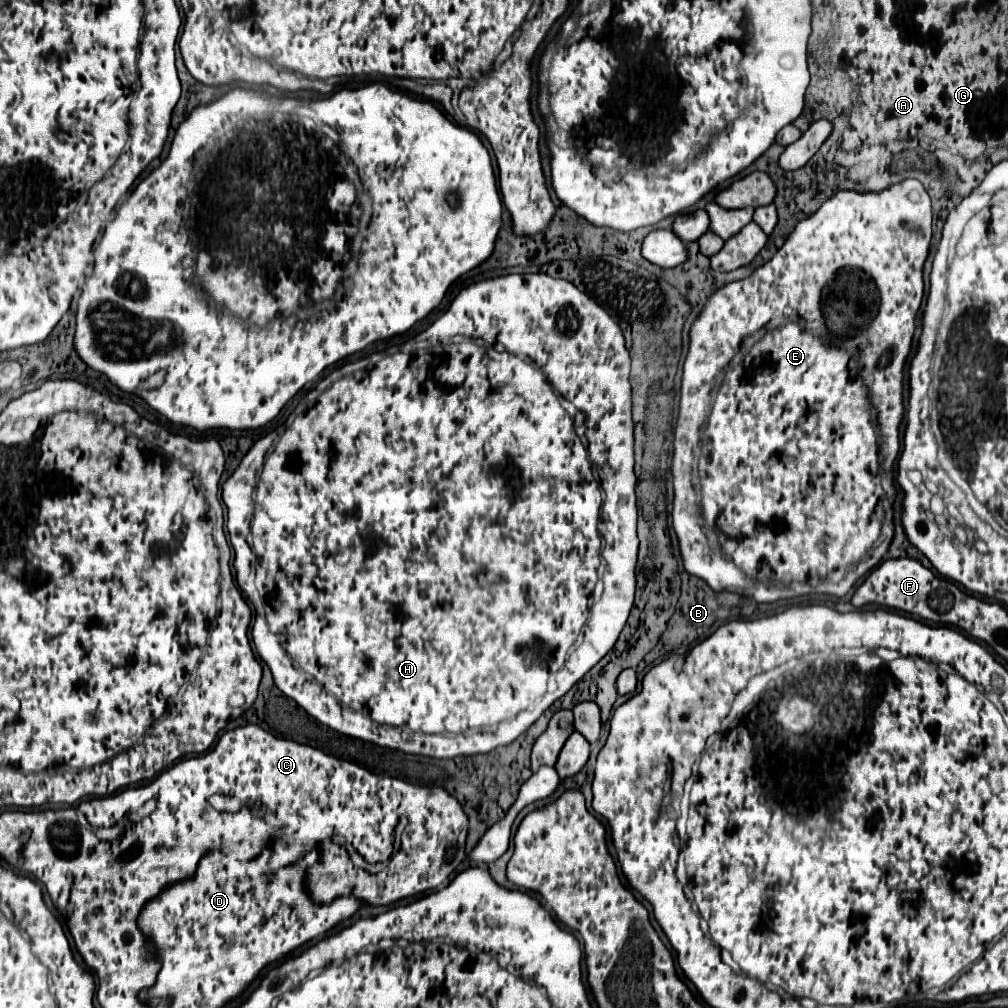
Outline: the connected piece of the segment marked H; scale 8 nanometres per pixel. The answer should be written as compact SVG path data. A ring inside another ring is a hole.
M508 274L466 286L454 298L450 308L428 330L424 330L418 340L430 342L430 348L410 354L375 352L344 364L343 367L350 367L350 373L326 388L316 402L308 402L308 406L294 420L284 423L277 436L270 434L258 440L246 452L240 466L224 482L222 500L228 508L226 528L236 556L236 584L256 610L252 640L258 656L272 670L274 684L280 692L302 706L312 718L340 734L408 754L454 759L456 756L486 754L516 740L544 714L544 710L562 698L608 654L630 616L634 606L639 548L630 354L624 346L620 326L602 306L590 300L572 282L556 280L548 274ZM456 334L474 340L484 338L488 342L502 342L504 352L476 346L474 342L454 344L450 340ZM554 390L586 414L590 458L574 432L572 418L560 406ZM592 464L598 468L598 476L606 492L603 506L600 484L592 474ZM602 539L604 546L601 555L606 561L602 572L604 592L594 604L594 614L591 616Z

